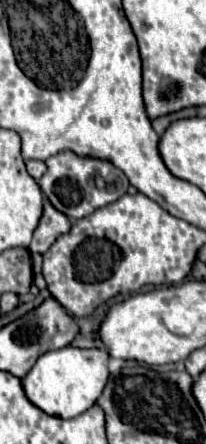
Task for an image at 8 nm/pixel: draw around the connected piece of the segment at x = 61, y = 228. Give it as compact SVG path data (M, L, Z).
M44 200L44 214L40 218L38 228L34 230L34 236L32 236L32 242L30 242L30 252L44 254L52 246L52 242L68 230L70 230L68 216L58 212L48 200Z

